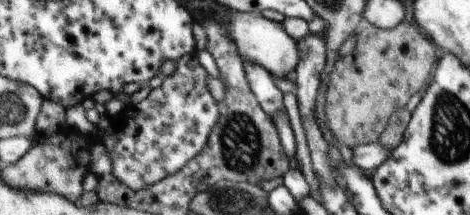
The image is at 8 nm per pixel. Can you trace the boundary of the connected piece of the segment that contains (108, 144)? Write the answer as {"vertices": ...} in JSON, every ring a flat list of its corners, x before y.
{"vertices":[[197,54,184,55,174,65,173,73,162,77,161,85,151,89,146,98,137,104,126,104,110,116,109,124,102,130,105,136,97,139,111,161,113,178,131,191,151,187,201,154,209,132,220,118,217,102,206,87,207,72,199,64]]}

